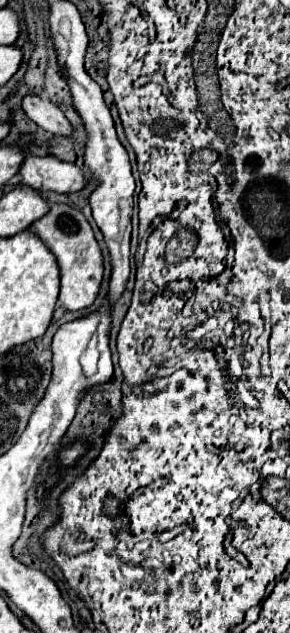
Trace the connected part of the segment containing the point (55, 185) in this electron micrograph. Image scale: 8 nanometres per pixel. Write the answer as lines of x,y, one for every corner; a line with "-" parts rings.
27,155
19,167
21,183
25,187
33,187
37,191
57,191
57,193
71,193
79,191
85,185
83,173
73,163
59,161
57,157
45,155

